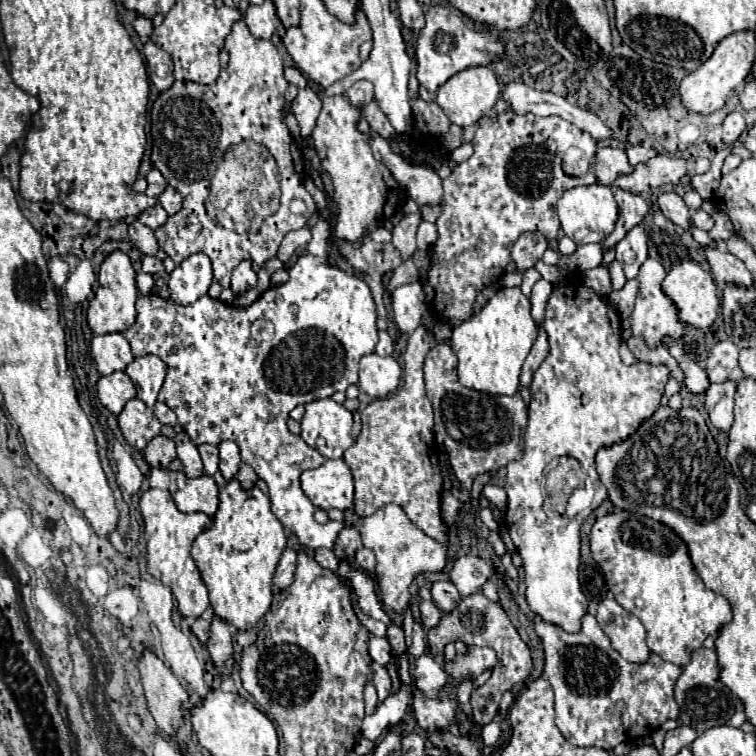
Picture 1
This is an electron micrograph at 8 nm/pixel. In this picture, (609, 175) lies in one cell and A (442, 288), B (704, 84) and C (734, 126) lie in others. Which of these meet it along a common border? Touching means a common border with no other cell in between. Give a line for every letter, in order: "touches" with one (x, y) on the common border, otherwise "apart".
A: touches (595, 166)
B: apart
C: apart

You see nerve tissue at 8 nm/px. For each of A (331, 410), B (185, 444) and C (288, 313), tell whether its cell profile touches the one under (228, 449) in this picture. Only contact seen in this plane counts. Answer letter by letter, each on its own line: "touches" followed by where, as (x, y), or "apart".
A: apart
B: apart
C: touches (236, 445)

